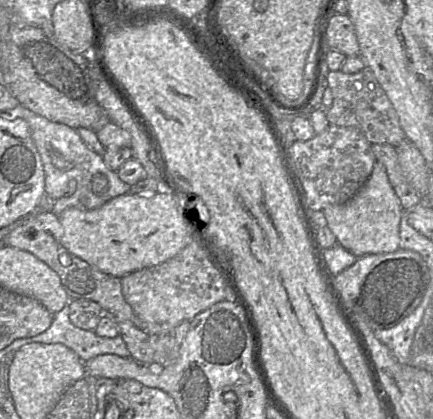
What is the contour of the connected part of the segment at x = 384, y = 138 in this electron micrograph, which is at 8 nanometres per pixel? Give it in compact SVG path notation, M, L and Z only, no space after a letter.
M365 67L355 74L346 74L340 70L329 71L327 84L333 97L332 105L326 111L330 125L354 127L361 131L371 144L398 147L407 141L397 112L372 70Z

